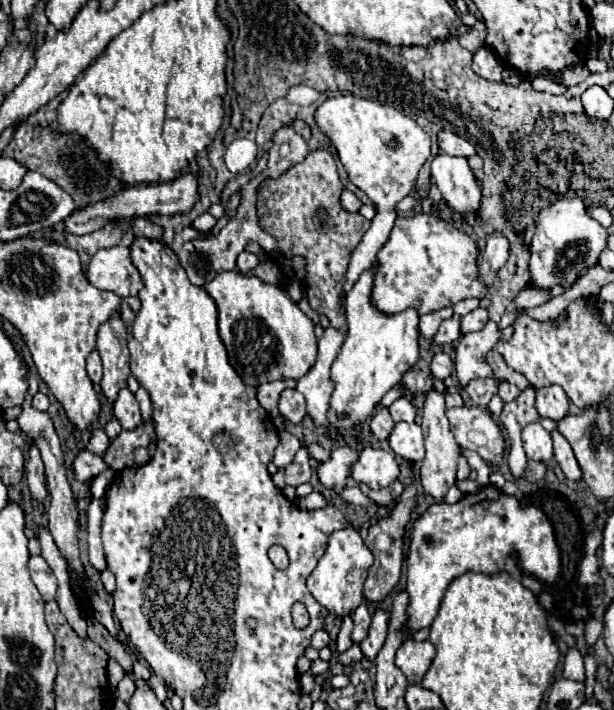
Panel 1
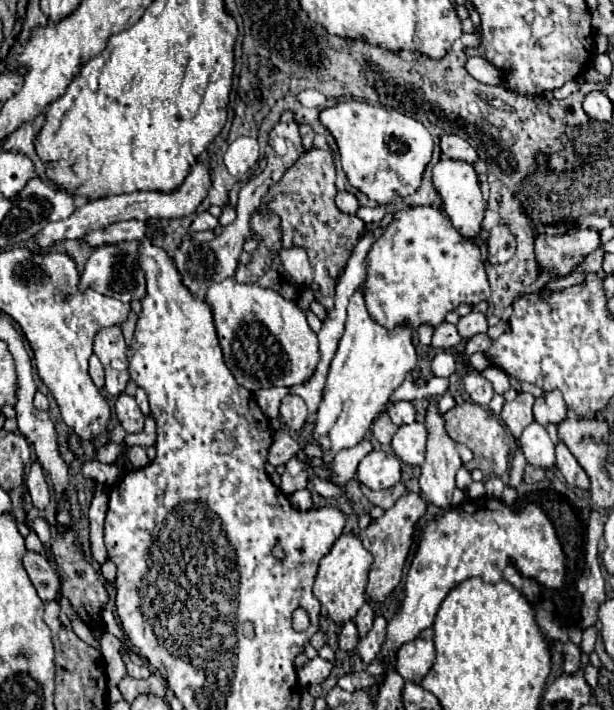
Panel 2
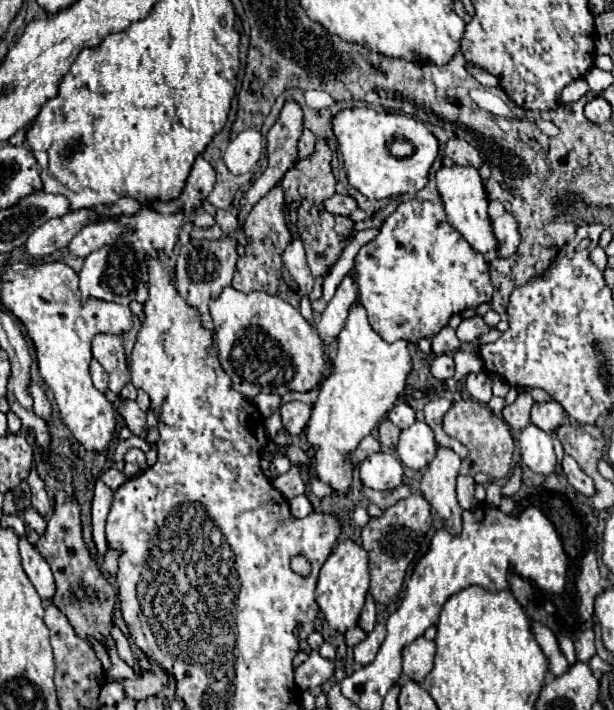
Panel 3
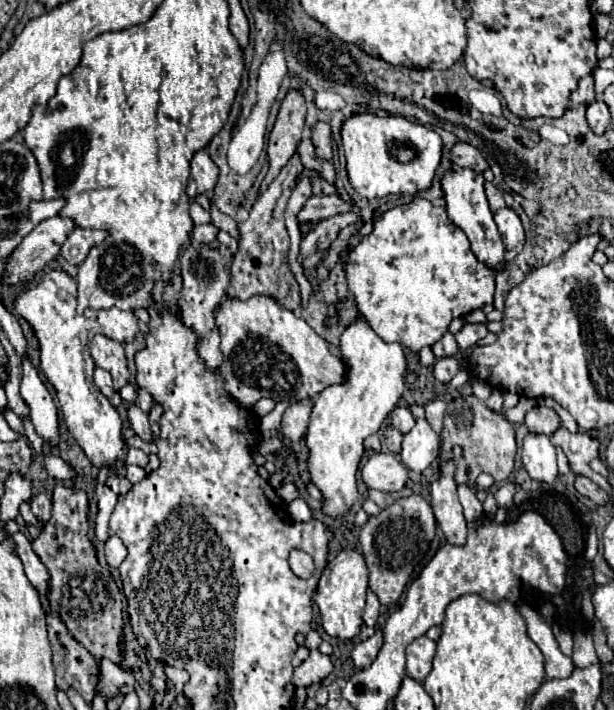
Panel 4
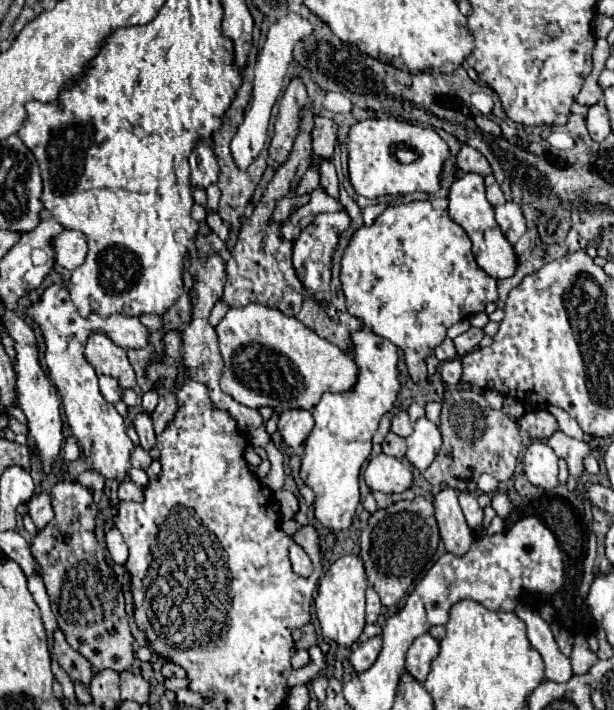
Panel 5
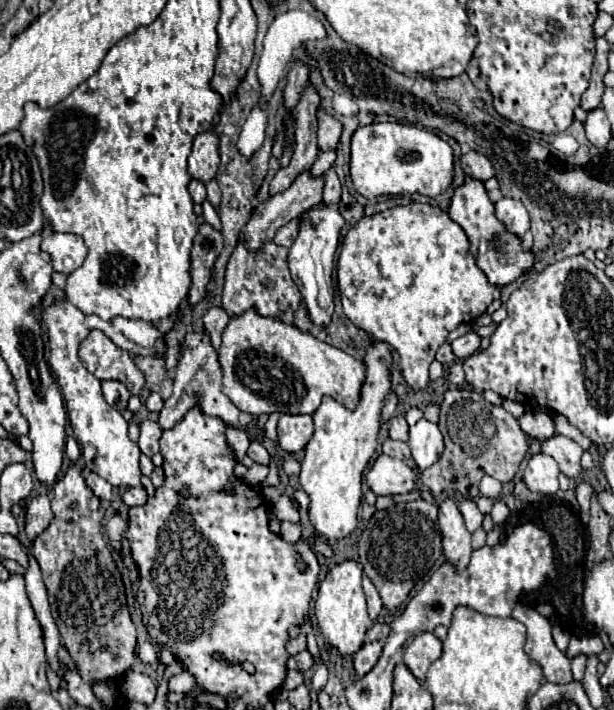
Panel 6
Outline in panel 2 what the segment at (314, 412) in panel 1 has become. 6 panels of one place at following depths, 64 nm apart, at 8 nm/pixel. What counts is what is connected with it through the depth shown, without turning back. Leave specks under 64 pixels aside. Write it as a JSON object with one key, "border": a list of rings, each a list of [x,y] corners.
{"border":[[[316,368],[314,376],[310,380],[306,380],[306,384],[300,384],[300,386],[290,388],[290,392],[304,396],[310,414],[318,412],[318,404],[322,400],[322,388],[326,384],[326,376],[328,376],[328,368]]]}

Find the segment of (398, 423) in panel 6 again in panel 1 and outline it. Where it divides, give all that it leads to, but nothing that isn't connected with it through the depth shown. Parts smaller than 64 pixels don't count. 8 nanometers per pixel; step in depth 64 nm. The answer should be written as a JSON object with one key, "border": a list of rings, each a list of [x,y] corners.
{"border":[[[398,398],[392,406],[390,406],[390,414],[396,422],[404,420],[404,422],[414,422],[416,416],[416,408],[408,398]]]}

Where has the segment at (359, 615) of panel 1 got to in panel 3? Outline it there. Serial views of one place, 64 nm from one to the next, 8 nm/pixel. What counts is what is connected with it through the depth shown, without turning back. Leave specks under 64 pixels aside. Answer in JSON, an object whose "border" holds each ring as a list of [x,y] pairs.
{"border":[[[366,596],[366,604],[362,608],[362,614],[358,618],[358,626],[364,630],[364,632],[372,632],[376,624],[376,606],[374,606],[374,598],[372,596]]]}

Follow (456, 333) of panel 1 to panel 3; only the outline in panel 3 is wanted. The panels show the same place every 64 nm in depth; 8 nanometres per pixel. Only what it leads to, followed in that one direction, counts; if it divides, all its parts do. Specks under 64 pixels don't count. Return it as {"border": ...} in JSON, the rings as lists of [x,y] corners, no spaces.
{"border":[[[446,326],[442,328],[442,332],[438,332],[438,336],[432,336],[432,352],[438,354],[452,354],[460,348],[460,340],[456,336],[456,330]]]}

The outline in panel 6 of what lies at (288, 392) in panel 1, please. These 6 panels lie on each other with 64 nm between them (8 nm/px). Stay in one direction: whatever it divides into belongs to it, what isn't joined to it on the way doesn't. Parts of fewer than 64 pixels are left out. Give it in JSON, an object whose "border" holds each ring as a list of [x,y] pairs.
{"border":[[[282,414],[278,422],[278,444],[286,452],[302,450],[314,432],[310,414]]]}

